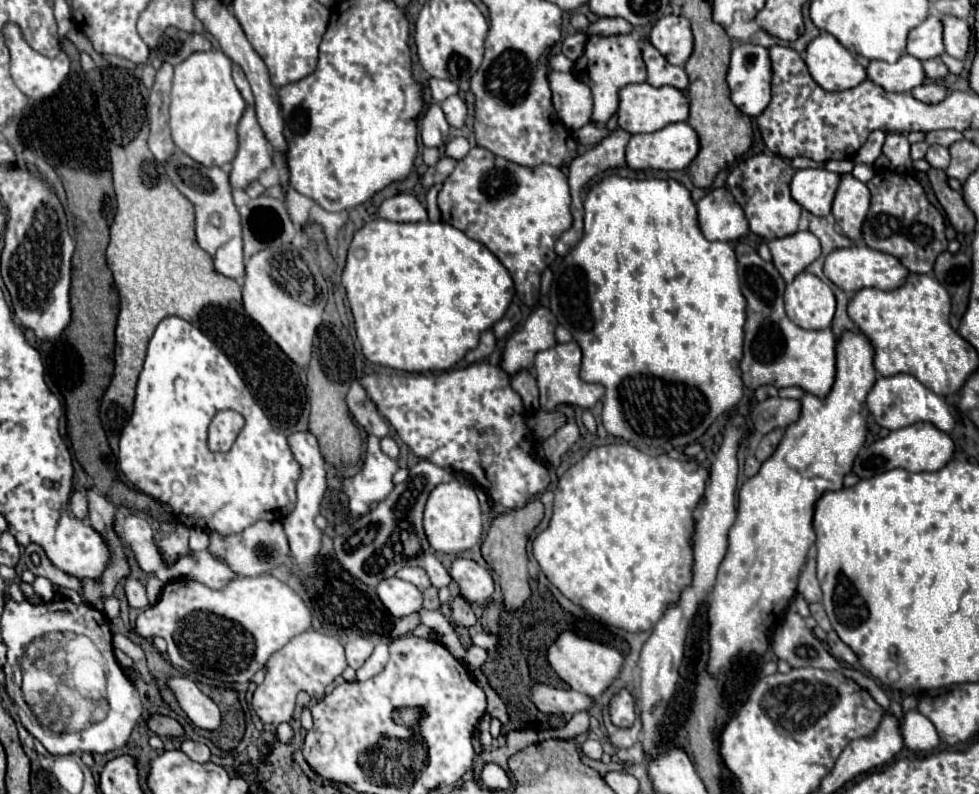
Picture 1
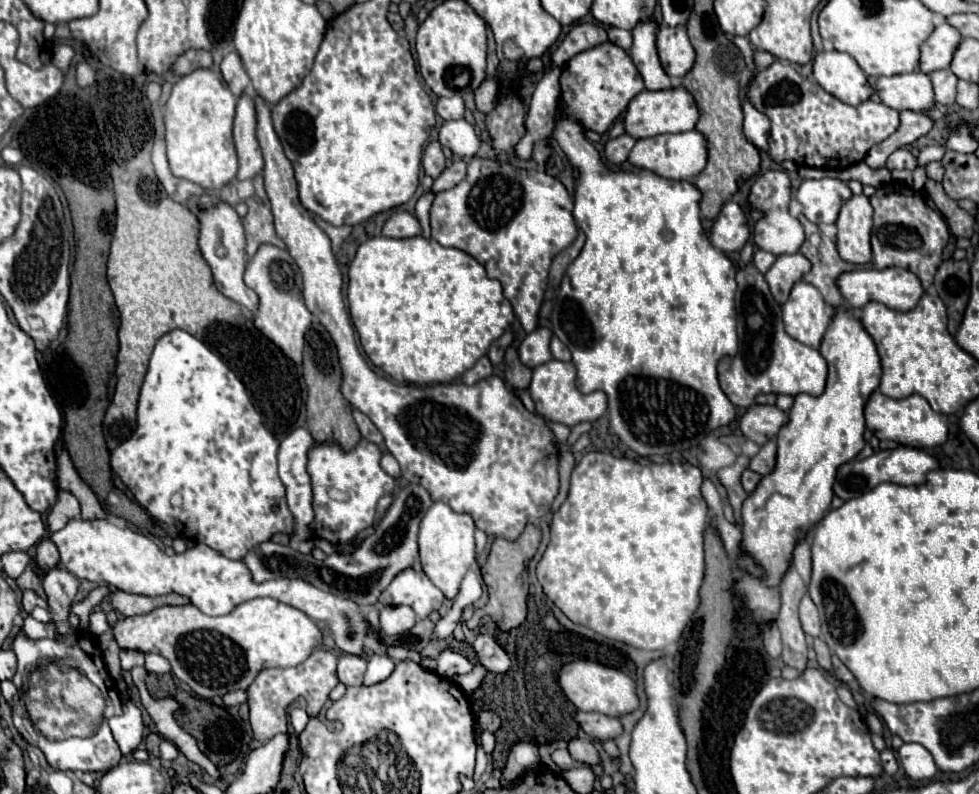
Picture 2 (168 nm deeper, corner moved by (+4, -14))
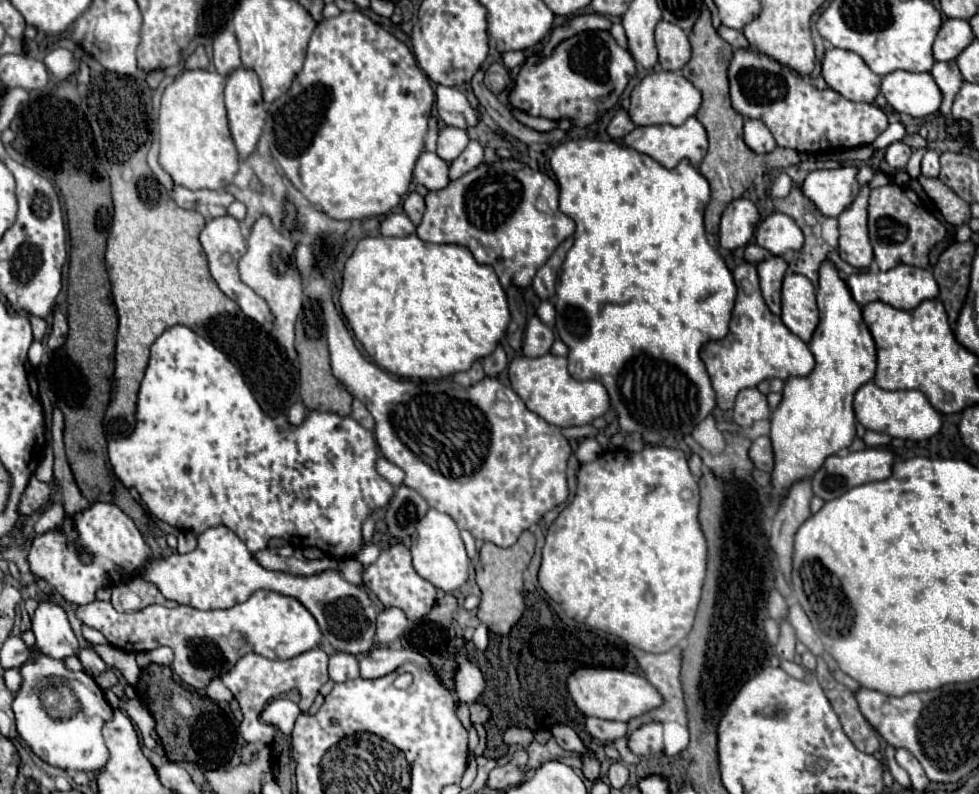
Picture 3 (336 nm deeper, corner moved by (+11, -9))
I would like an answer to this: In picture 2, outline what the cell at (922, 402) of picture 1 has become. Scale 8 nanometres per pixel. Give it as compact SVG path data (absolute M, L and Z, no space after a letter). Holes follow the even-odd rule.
M876 390L870 394L870 398L866 402L864 416L866 416L866 426L880 440L896 440L900 444L908 444L914 448L932 448L932 446L944 444L946 436L948 436L944 416L934 412L930 408L928 400L918 396L918 394L912 394L912 396L902 398L902 400L894 400L894 398L884 396L880 390Z

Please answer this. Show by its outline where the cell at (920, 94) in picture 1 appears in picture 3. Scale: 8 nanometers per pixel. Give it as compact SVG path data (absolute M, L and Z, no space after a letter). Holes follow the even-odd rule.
M895 121L891 123L875 141L873 141L873 149L879 151L879 149L885 149L887 145L895 143L895 141L901 141L905 137L905 125L901 121Z

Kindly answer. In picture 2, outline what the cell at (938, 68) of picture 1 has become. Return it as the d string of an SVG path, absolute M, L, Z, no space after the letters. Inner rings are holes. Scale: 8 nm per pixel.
M936 70L930 74L930 80L934 84L936 102L940 102L944 106L952 106L956 102L958 76L954 76L954 72L950 72L950 70Z

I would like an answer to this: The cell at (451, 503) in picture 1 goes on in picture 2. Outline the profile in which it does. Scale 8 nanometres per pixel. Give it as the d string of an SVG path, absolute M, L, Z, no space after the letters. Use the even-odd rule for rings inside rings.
M434 502L420 524L418 548L422 570L432 580L432 584L444 592L446 598L456 598L466 570L476 560L474 530L476 526L468 514L458 514L444 502Z

